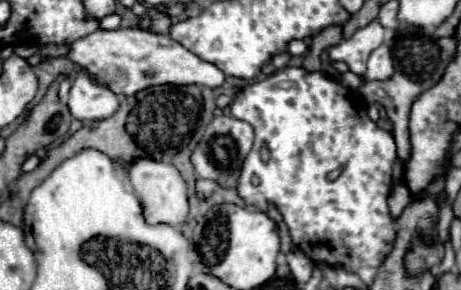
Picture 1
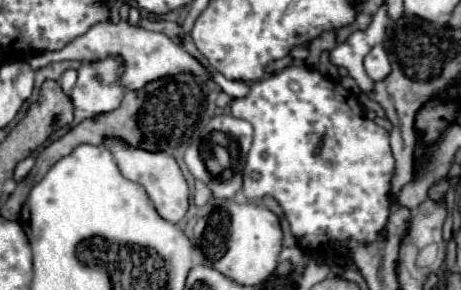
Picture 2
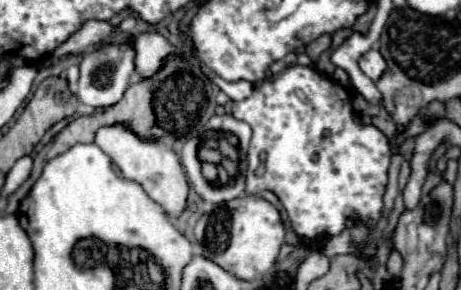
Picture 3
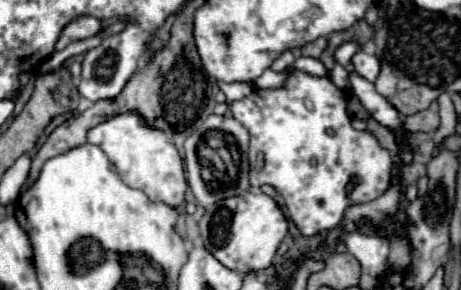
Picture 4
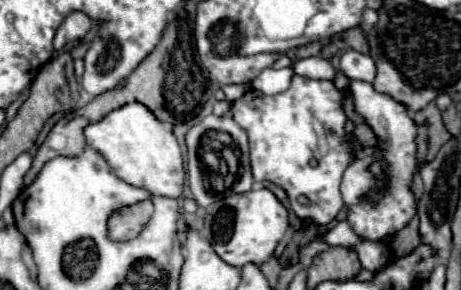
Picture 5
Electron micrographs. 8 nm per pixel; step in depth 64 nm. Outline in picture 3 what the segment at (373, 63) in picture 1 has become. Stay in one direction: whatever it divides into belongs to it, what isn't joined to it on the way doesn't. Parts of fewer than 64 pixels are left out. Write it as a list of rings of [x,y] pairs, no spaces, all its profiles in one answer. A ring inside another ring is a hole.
[[[370,50],[370,52],[366,52],[362,58],[360,58],[360,68],[362,68],[362,72],[368,76],[368,78],[372,78],[374,82],[386,72],[386,60],[384,60],[384,56],[380,54],[380,50]]]

